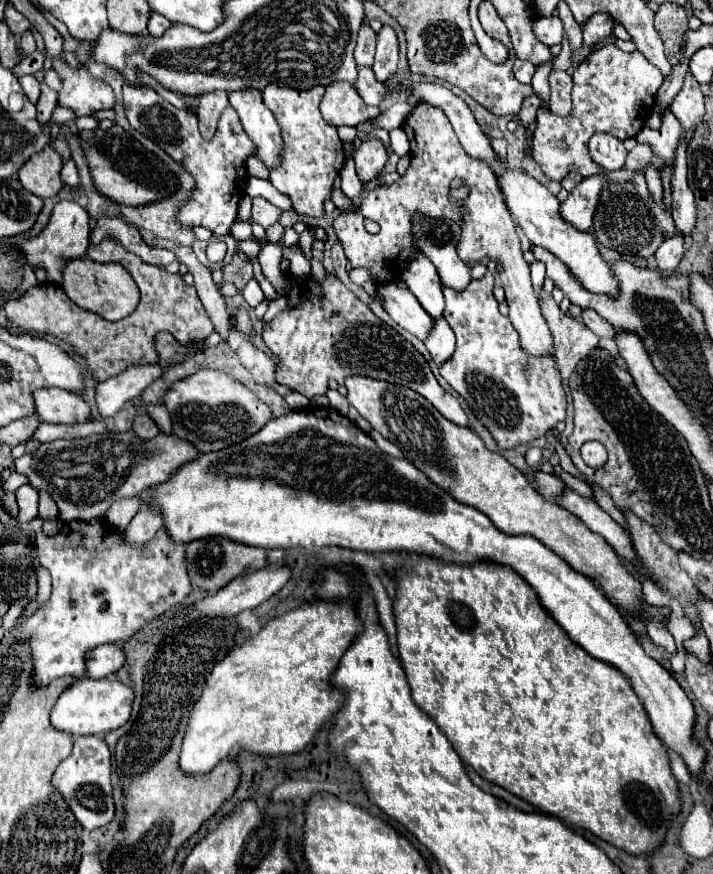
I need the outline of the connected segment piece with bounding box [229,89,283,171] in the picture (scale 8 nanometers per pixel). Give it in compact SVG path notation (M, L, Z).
M249 89L247 93L229 93L229 103L255 145L253 157L259 159L267 171L277 169L283 161L281 127L273 113L263 105L261 93L255 93L255 89Z

